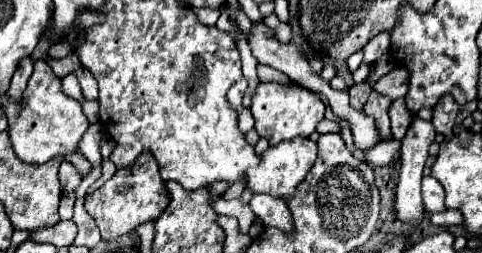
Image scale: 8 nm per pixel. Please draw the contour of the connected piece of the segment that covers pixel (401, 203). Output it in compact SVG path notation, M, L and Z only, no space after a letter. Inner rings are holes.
M414 116L412 126L408 128L402 140L402 164L400 164L400 180L398 180L398 194L396 194L396 210L400 220L418 224L422 220L422 170L428 158L428 148L434 142L436 130L432 122L426 122Z

